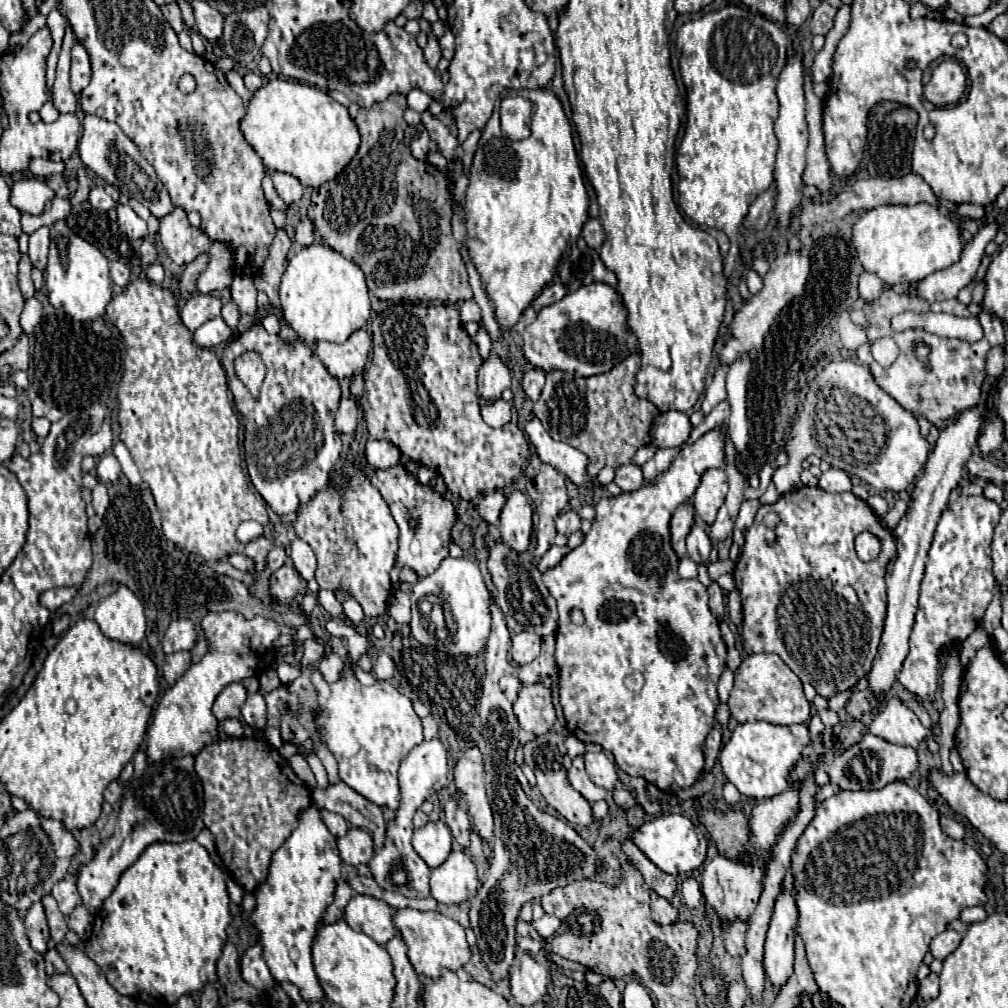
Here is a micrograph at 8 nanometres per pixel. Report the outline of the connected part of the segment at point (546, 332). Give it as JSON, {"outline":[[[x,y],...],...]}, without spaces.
{"outline":[[[595,282],[563,296],[559,302],[539,310],[535,320],[523,330],[525,360],[545,372],[563,370],[581,378],[605,374],[619,362],[637,354],[637,338],[629,330],[627,310],[621,294],[609,284]]]}

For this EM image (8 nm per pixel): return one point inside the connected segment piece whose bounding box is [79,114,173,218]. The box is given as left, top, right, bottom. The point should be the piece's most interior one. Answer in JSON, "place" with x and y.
{"place":[104,149]}

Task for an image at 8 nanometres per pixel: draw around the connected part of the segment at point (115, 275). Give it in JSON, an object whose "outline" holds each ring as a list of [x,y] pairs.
{"outline":[[[109,262],[109,270],[111,270],[111,278],[117,286],[127,286],[129,284],[129,276],[131,276],[131,270],[127,264],[123,262]]]}

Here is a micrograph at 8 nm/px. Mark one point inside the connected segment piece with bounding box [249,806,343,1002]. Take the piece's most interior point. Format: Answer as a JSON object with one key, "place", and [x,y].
{"place":[292,901]}

